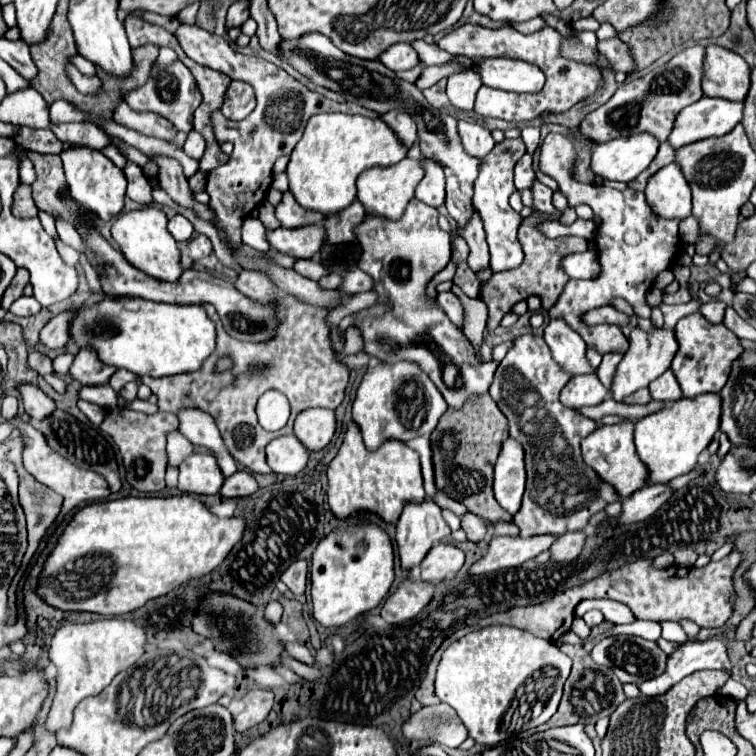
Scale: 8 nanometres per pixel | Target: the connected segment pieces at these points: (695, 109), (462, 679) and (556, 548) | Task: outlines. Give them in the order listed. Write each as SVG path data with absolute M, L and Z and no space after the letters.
M702 96L696 104L684 108L668 136L672 148L682 148L686 144L728 134L736 124L742 122L742 102L730 102L722 98Z
M502 624L486 626L462 636L444 650L436 670L436 696L456 710L462 724L468 728L468 736L478 744L494 746L508 738L508 734L500 730L500 722L518 686L544 666L558 668L558 686L562 686L570 674L572 660L554 642L540 640L526 630Z
M580 530L580 532L568 532L564 536L560 536L552 546L552 560L554 562L572 562L580 556L582 548L584 548L584 540L586 540L588 532Z

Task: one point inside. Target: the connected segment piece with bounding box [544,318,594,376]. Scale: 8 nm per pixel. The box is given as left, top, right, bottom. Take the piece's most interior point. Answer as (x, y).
(568, 349)

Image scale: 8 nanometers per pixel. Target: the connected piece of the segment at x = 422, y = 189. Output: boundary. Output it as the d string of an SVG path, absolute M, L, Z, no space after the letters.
M432 160L424 162L424 178L416 186L416 198L432 208L440 208L444 204L444 172L440 172L440 164L432 164Z

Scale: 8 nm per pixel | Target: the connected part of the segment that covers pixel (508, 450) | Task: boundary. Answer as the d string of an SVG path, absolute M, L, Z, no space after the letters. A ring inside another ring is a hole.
M506 438L494 466L494 496L506 512L516 514L520 510L524 482L524 452L520 444L516 444L512 438Z

